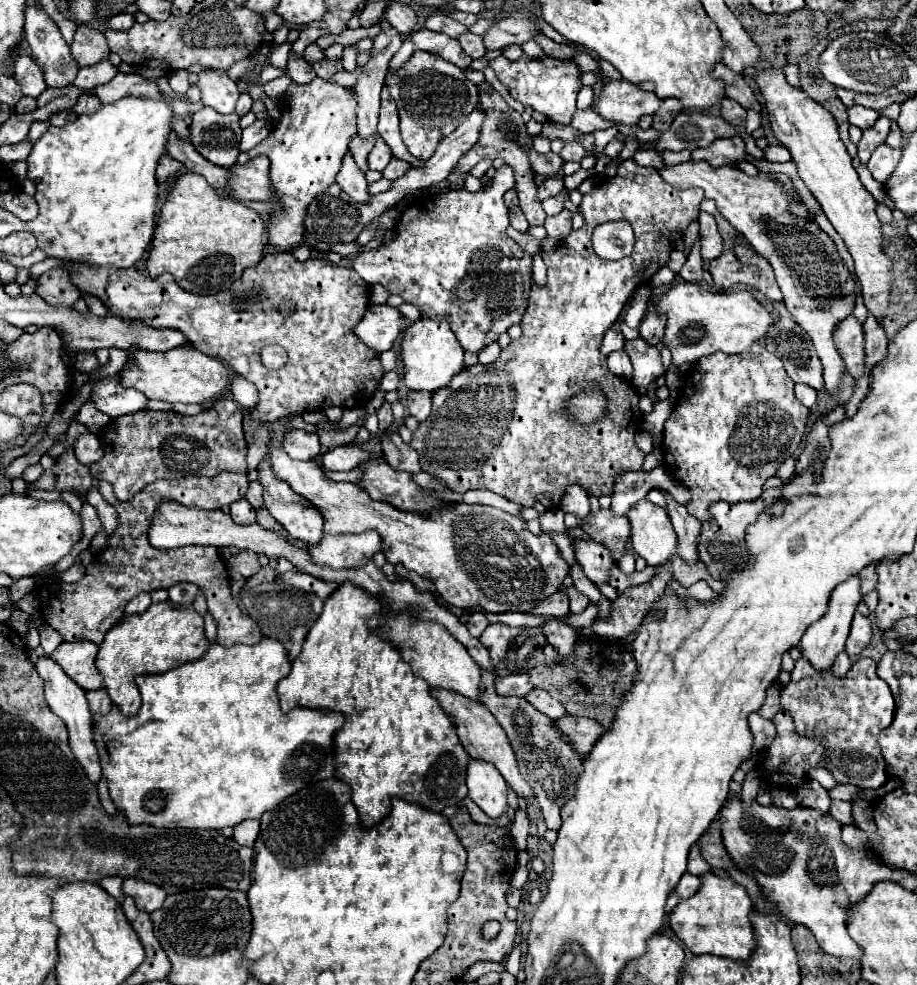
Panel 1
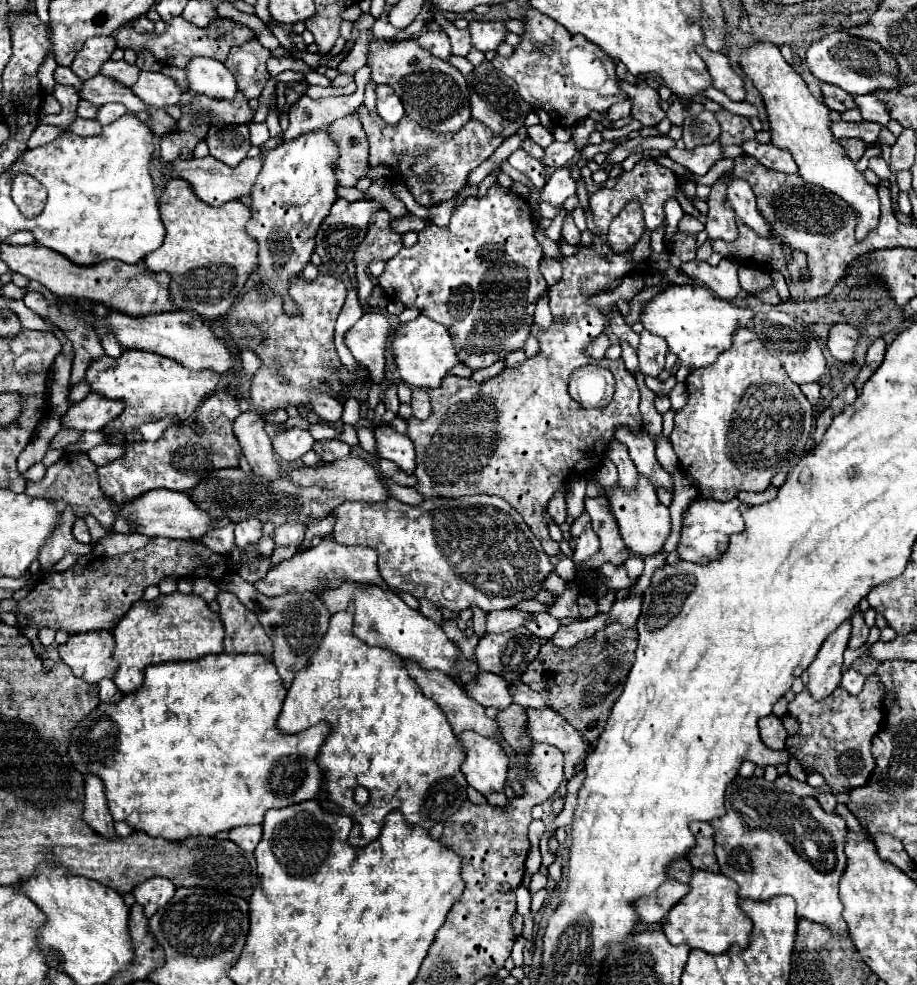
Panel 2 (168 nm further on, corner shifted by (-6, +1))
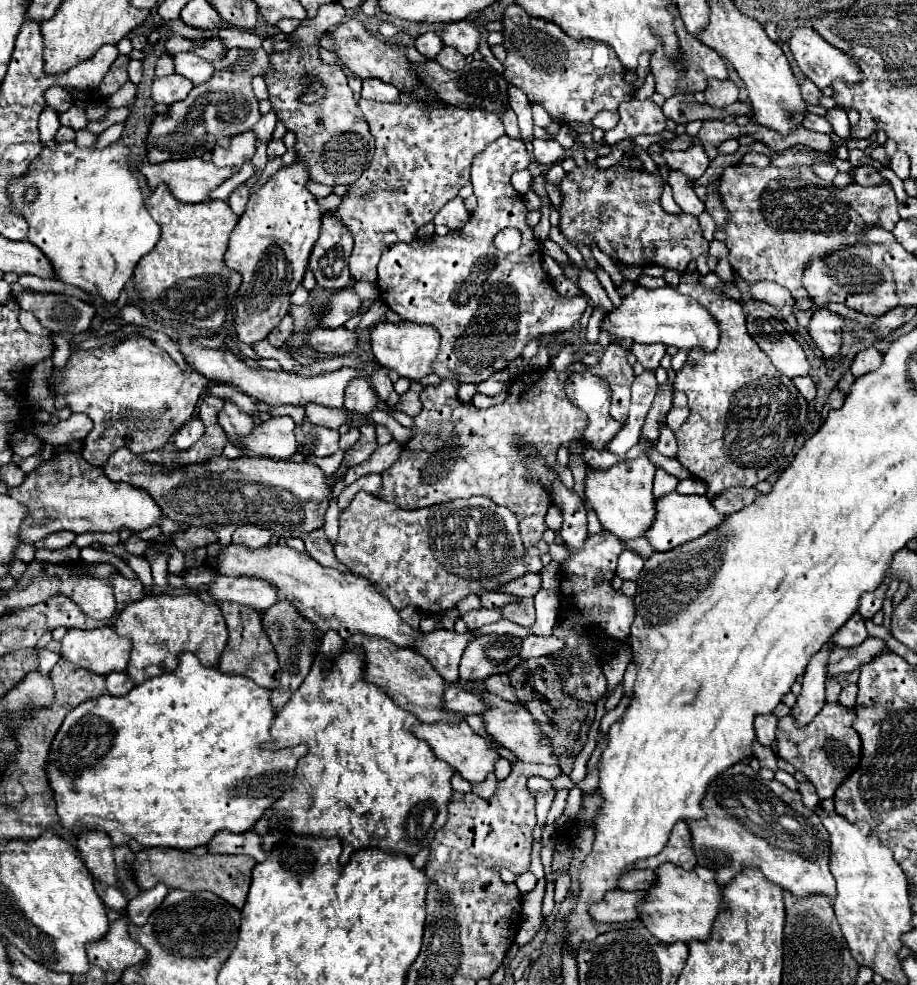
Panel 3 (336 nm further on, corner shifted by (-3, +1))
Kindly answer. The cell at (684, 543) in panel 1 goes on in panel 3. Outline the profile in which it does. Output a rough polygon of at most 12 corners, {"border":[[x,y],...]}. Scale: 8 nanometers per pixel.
{"border":[[591,372],[569,374],[567,398],[587,414],[585,442],[597,450],[621,430],[611,390]]}

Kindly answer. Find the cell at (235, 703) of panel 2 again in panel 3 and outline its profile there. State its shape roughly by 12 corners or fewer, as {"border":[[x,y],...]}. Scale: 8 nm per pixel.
{"border":[[181,654],[73,708],[61,826],[191,850],[247,832],[305,744],[269,694]]}

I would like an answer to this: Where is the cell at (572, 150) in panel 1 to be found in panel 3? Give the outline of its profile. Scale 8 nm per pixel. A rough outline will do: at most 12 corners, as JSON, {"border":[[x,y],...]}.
{"border":[[533,140],[533,156],[543,166],[557,164],[565,150],[557,140]]}

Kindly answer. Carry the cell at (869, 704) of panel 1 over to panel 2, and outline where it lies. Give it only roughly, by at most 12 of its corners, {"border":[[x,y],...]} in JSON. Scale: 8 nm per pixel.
{"border":[[804,688],[786,750],[832,792],[866,786],[886,688]]}

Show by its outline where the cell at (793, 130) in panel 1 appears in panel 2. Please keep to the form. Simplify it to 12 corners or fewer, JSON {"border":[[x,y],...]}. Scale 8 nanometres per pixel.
{"border":[[770,42],[740,66],[764,98],[772,144],[798,174],[880,218],[876,186],[830,130],[830,110]]}

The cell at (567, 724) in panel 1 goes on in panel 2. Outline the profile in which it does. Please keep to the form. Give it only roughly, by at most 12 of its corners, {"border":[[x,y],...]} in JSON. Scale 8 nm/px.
{"border":[[528,708],[534,742],[556,746],[574,776],[590,744],[558,712]]}

